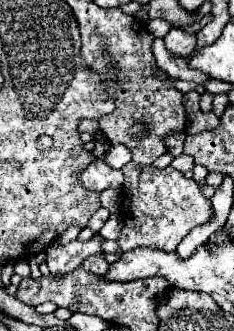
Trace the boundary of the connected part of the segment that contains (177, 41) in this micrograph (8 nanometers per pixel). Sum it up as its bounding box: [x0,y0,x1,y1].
[163,28,195,58]

